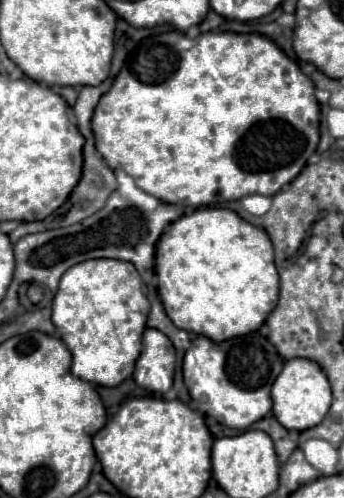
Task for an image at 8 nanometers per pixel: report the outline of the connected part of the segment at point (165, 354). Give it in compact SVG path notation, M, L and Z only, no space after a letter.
M146 328L144 350L136 360L134 380L154 394L166 394L172 388L176 352L168 336L156 328Z

